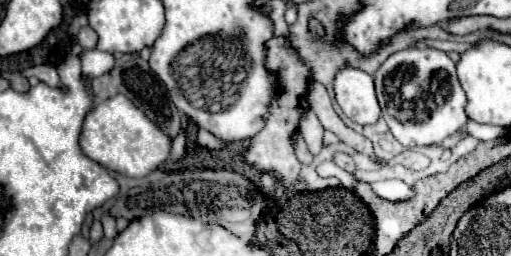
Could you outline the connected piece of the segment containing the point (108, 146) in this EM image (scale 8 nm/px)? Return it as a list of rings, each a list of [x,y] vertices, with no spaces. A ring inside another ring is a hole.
[[[113,96],[109,100],[99,102],[83,122],[81,132],[81,148],[99,164],[105,164],[109,170],[131,176],[131,178],[145,178],[153,170],[157,170],[163,162],[171,156],[173,138],[167,136],[153,120],[147,118],[127,96]]]

